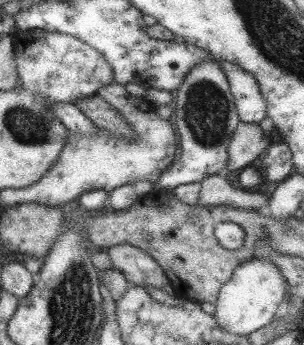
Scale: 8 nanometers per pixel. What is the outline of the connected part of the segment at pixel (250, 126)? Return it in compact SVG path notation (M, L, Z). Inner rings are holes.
M239 121L227 145L229 156L223 174L250 166L259 154L265 152L270 143L270 139L263 134L259 124Z

